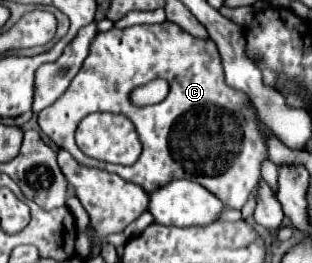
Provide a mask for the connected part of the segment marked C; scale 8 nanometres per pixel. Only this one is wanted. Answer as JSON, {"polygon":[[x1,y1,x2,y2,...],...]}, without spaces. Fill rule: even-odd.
{"polygon":[[172,22,132,26,124,30,112,28,108,32,100,32,94,44,90,46,90,56,84,60,80,72,76,74,68,90,62,94,58,102,54,102,50,108,38,114,38,124,52,142,56,142,60,148,66,148,82,166,94,166,106,172,114,172,124,180,142,186,146,192,154,192,176,178,186,178,202,184,206,190,218,196,228,208,238,208,238,210,246,204,248,194,260,182,260,168,262,162,268,158,266,136,258,122,252,100,248,98,248,94,226,86,222,68,218,64,216,44,210,38,202,40,190,36,188,32,184,32],[156,78,168,80,170,94,154,106,144,106,144,108,132,106,128,102,128,94,134,90,134,86,142,86],[86,112,116,112,130,118,142,140,142,154,138,162,132,166,116,166,84,156,74,142,74,132,78,122,86,116]]}

